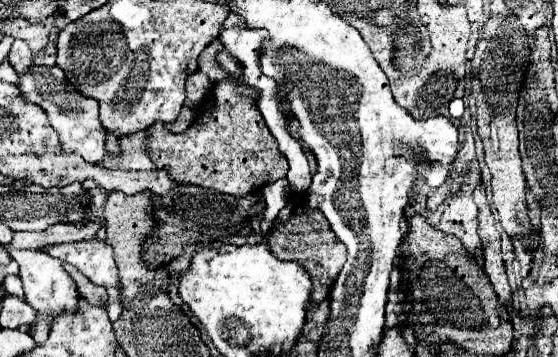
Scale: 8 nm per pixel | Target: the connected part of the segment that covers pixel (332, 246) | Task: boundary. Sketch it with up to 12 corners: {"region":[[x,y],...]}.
{"region":[[289,194],[293,214],[275,224],[269,248],[297,260],[327,300],[347,248],[319,210]]}

